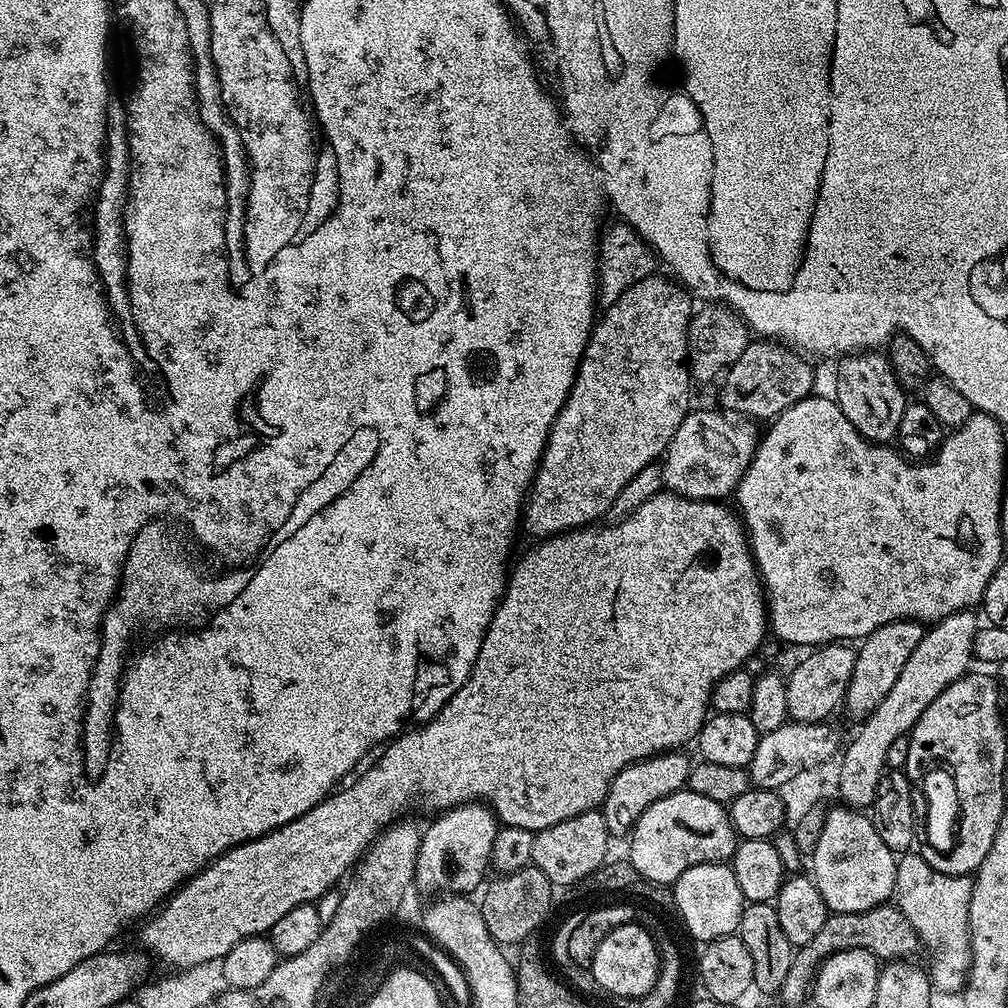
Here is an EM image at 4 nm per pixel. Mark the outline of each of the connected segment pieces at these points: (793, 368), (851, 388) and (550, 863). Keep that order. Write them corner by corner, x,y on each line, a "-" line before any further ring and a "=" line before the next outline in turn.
767,338
753,339
746,346
746,350
742,350
738,362
734,362
732,367
723,373
724,385
720,388
719,407
725,413
737,414
753,421
775,420
778,414
782,414
782,410
794,406
794,402
806,398
813,391
812,383
815,382
816,376
807,362
809,363
799,351
791,347
=
880,350
853,352
841,359
836,368
836,404
850,418
850,422
874,444
888,444
895,441
898,422
902,422
902,410
906,393
898,382
887,355
=
603,811
579,812
574,818
566,818
566,822
558,822
558,826
550,826
536,833
534,854
540,863
542,874
552,885
576,884
579,880
586,879
591,872
598,871
605,863
609,839
610,833

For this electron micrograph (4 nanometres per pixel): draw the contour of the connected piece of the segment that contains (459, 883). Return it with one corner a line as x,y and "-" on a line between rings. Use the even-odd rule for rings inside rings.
483,802
458,804
441,811
440,816
429,828
423,829
420,837
420,849
416,859
415,887
432,894
472,894
476,887
485,883
484,875
490,872
492,851
494,850
494,834
498,827
495,812

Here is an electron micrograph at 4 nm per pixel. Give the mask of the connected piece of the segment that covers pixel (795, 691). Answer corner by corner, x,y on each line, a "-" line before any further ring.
829,642
817,647
792,673
786,676
786,706
788,715
798,724
818,724
829,719
836,707
845,703
855,651
847,643

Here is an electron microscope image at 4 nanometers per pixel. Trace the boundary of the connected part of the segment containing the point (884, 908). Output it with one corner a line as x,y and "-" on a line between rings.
892,902
879,904
858,914
842,914
841,912
828,914
822,930
810,939
809,944
795,949
790,974
786,974
786,982
780,987
779,999
784,999
788,1004
800,1004
803,1000
807,1001
820,963
830,958
835,952
841,952
847,948
866,948
869,952
873,952
876,959
881,962
903,960
911,957
911,952
918,948
918,939
910,922

